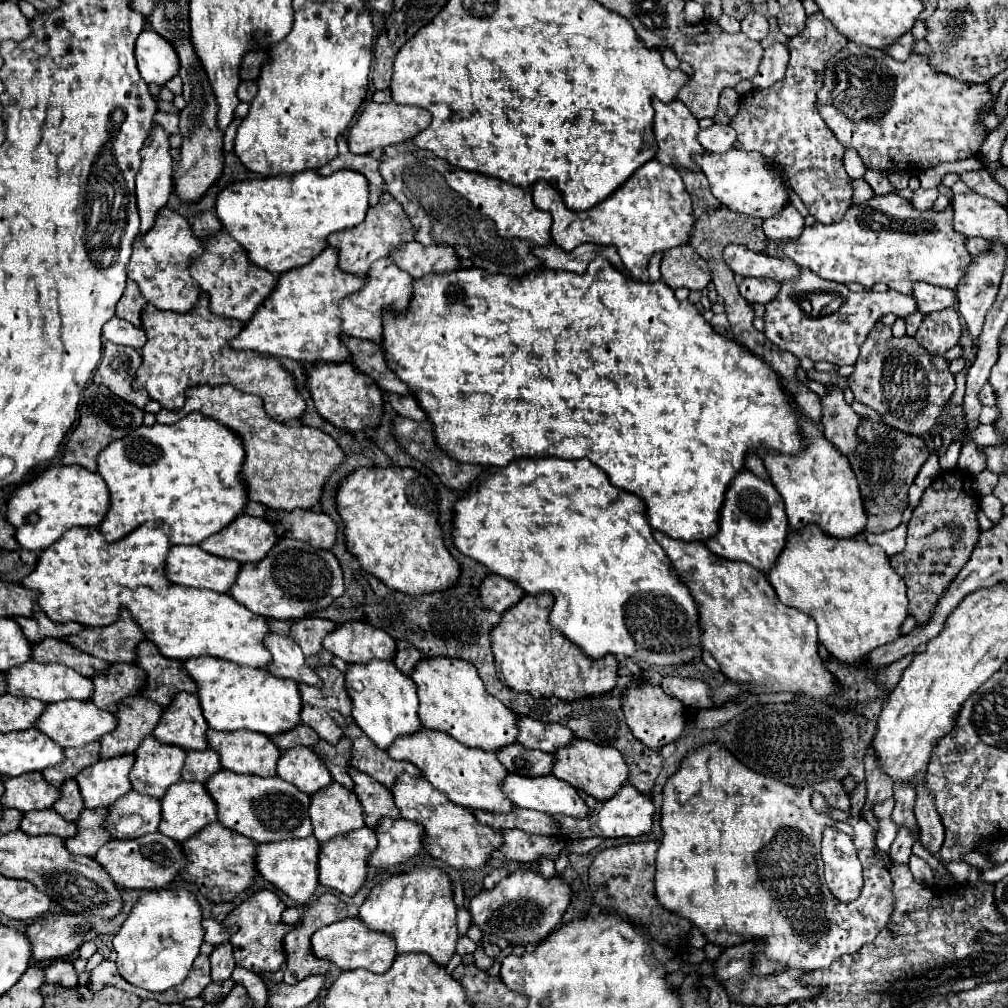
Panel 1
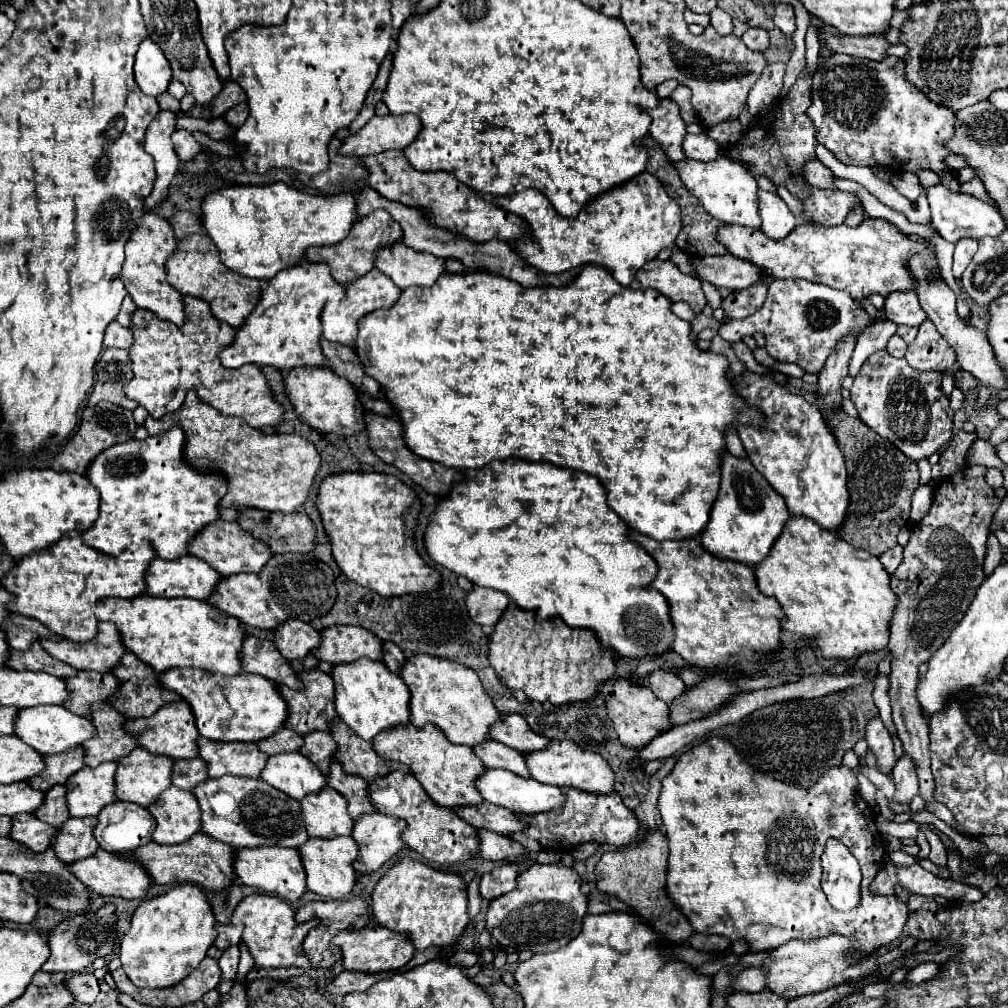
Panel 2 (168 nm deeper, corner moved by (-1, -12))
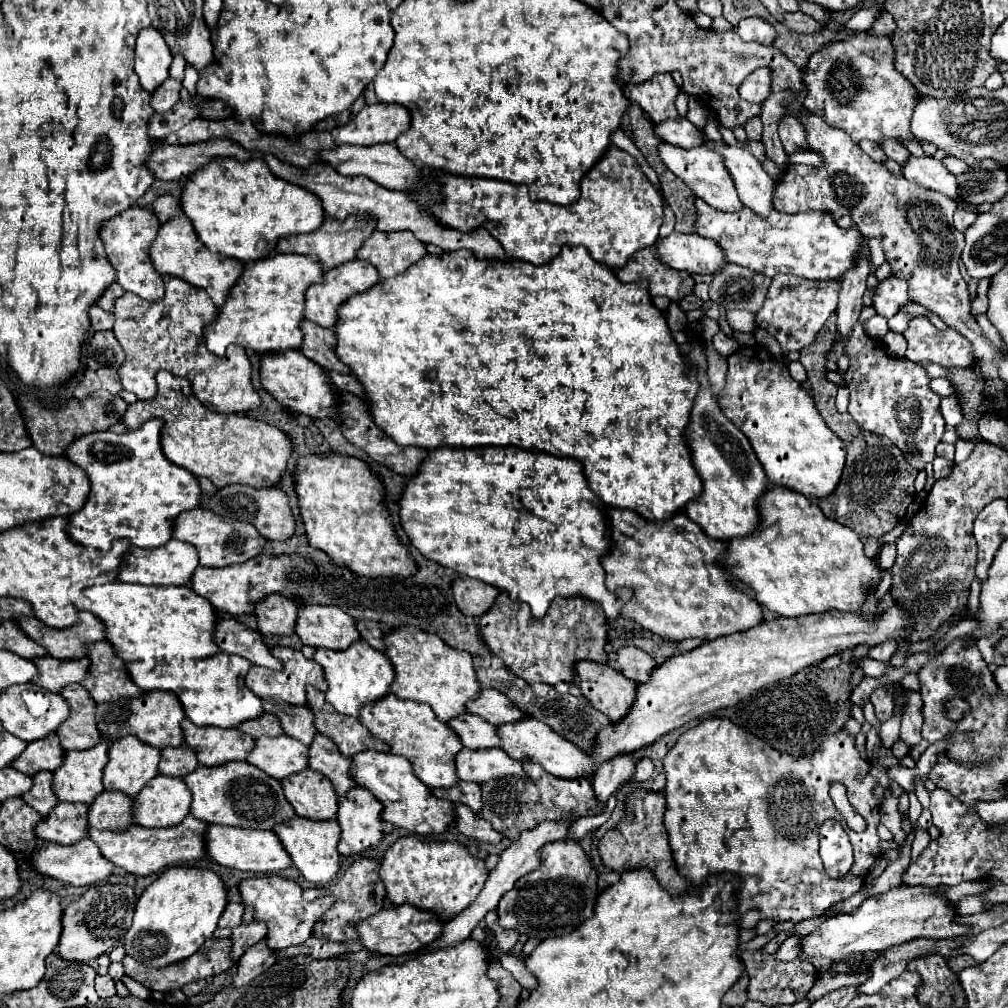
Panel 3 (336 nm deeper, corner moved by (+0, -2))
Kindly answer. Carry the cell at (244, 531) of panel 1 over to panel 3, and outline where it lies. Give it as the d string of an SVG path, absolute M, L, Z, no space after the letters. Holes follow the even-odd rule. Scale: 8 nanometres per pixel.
M191 509L177 517L177 525L173 527L173 537L185 543L191 543L199 553L199 563L203 567L225 567L233 563L245 563L257 557L267 543L265 537L257 533L251 523L241 523L233 519L225 519L209 509Z

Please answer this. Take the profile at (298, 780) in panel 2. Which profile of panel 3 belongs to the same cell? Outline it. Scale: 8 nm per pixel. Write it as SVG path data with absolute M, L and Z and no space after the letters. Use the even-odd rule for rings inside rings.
M287 735L273 739L259 737L247 761L265 771L269 777L281 781L309 767L309 747Z

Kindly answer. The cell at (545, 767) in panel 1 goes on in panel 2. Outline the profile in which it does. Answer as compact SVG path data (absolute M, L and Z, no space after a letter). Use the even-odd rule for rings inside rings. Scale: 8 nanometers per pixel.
M486 739L486 743L480 743L478 747L474 747L474 753L480 757L480 761L486 767L506 769L506 771L512 771L516 775L530 777L522 753L516 749L510 749L510 747L498 743L494 739Z

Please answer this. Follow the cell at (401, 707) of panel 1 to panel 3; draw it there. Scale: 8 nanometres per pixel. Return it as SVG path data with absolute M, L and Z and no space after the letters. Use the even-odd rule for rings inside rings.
M355 641L345 651L329 651L317 649L313 659L323 667L327 693L325 699L343 715L359 717L365 705L373 705L375 701L383 699L391 691L391 683L395 681L395 669L385 653L379 653L365 641Z

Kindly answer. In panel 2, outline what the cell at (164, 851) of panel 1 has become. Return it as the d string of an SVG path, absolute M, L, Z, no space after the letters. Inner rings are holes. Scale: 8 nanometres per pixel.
M98 849L90 859L80 859L78 863L68 865L70 873L80 879L92 893L104 895L104 897L124 897L124 899L136 899L146 897L146 891L150 887L150 879L142 865L138 865L134 859L118 859L118 855L112 855L108 851Z

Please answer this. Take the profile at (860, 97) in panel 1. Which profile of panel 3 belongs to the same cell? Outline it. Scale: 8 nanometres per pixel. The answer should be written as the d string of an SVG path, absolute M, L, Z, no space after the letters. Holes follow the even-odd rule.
M857 33L839 43L825 45L821 51L811 55L807 69L803 73L803 81L809 91L805 97L805 103L803 103L805 109L811 115L821 117L827 125L845 131L853 139L855 145L861 139L871 139L877 143L881 143L885 139L897 139L897 141L905 141L905 143L913 141L911 115L913 115L913 109L917 107L919 93L913 87L913 83L895 69L895 47L891 45L889 37Z

